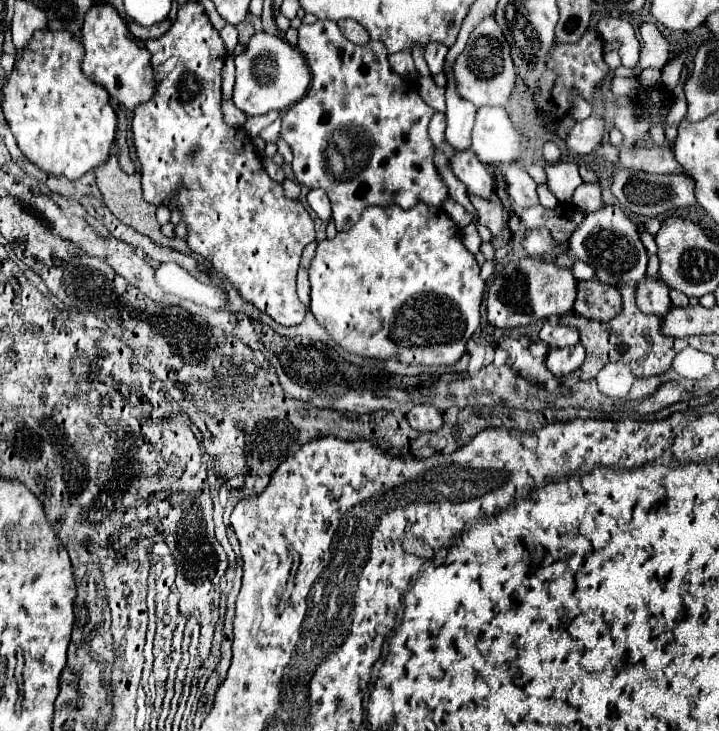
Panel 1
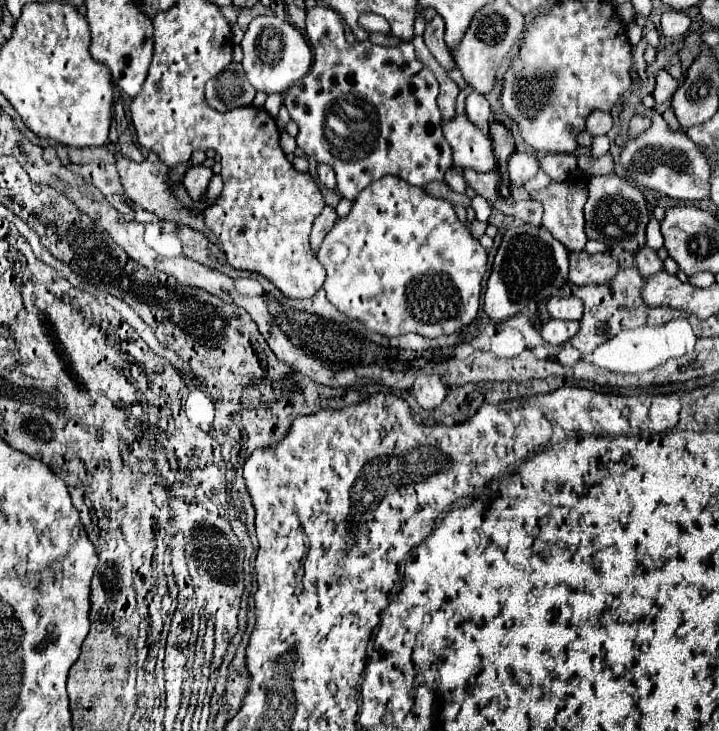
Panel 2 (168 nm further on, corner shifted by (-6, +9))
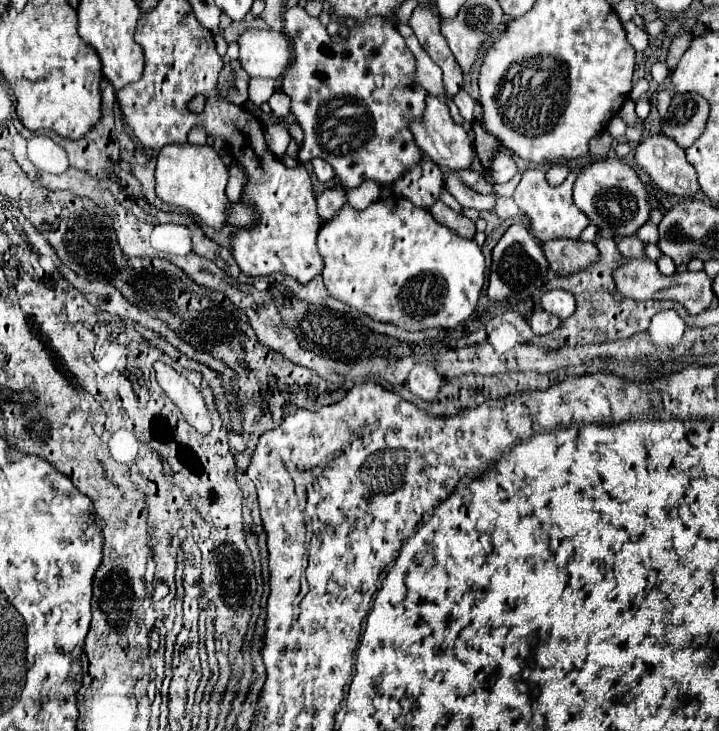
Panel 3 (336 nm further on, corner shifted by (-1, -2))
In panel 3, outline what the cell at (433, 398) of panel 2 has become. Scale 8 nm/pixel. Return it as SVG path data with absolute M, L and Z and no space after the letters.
M415 363L415 367L409 373L407 385L409 385L409 389L415 395L431 401L439 393L439 389L443 385L443 377L435 371L433 365L429 365L429 363Z

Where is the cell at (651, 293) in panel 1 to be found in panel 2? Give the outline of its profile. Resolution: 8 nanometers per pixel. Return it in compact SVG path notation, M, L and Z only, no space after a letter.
M642 248L642 250L634 256L634 260L636 260L636 268L638 268L638 272L640 272L640 276L642 276L644 280L648 280L650 276L656 276L658 272L664 270L662 260L656 256L656 252L654 252L652 248Z

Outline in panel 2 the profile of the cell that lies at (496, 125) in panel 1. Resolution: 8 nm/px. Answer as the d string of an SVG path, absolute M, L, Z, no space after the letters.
M472 92L466 98L466 114L468 114L468 120L472 124L476 124L482 132L488 132L490 124L496 120L494 112L492 112L492 108L488 104L488 100L480 92Z

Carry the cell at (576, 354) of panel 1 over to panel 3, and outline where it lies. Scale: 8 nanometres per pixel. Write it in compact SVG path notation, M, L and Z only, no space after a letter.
M541 309L529 317L529 325L537 335L547 335L559 327L559 319L557 319L557 315L549 315L547 311Z

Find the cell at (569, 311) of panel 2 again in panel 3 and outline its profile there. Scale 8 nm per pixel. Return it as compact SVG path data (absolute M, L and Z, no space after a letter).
M551 289L543 295L543 309L555 313L559 319L567 319L575 311L575 299L565 289Z

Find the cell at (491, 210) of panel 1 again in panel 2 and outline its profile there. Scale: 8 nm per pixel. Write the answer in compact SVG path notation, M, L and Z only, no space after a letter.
M470 168L464 170L464 180L468 186L474 188L474 192L478 196L482 196L486 202L494 202L498 198L498 172L488 172L488 174L480 174L480 172L474 172Z

